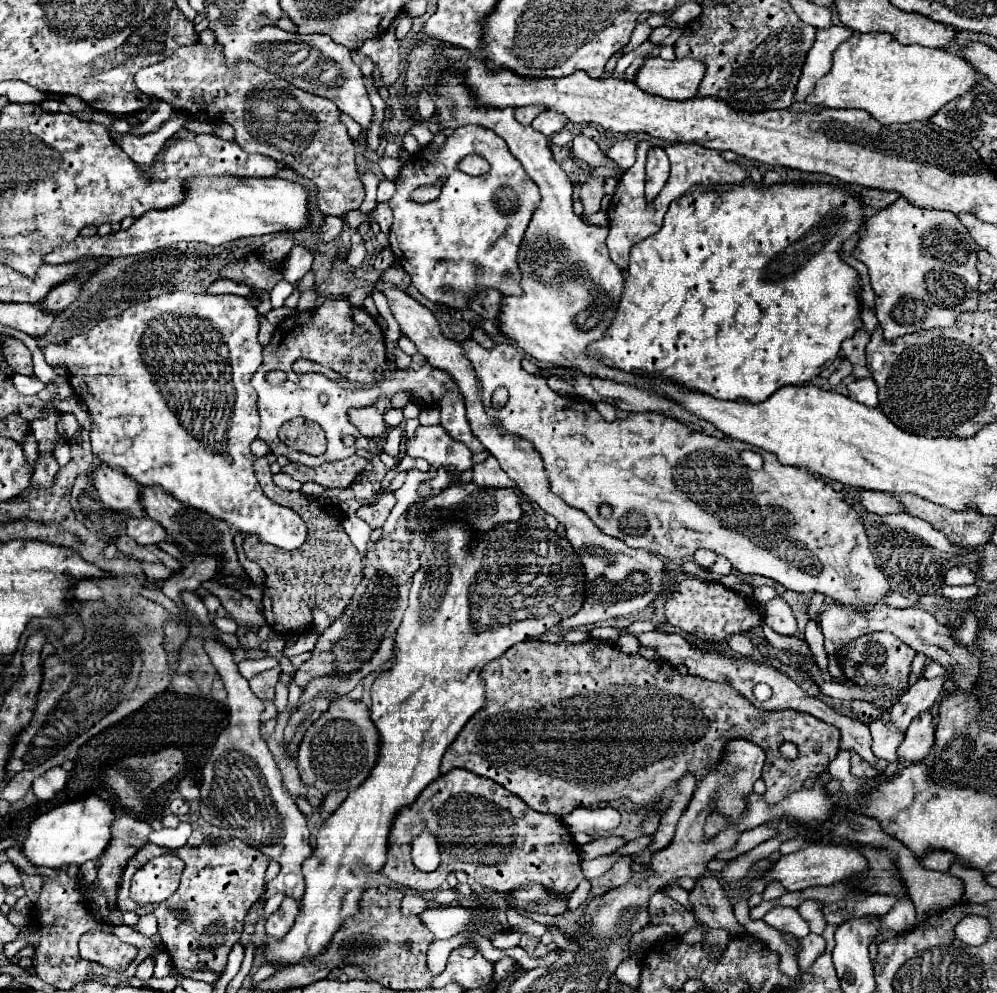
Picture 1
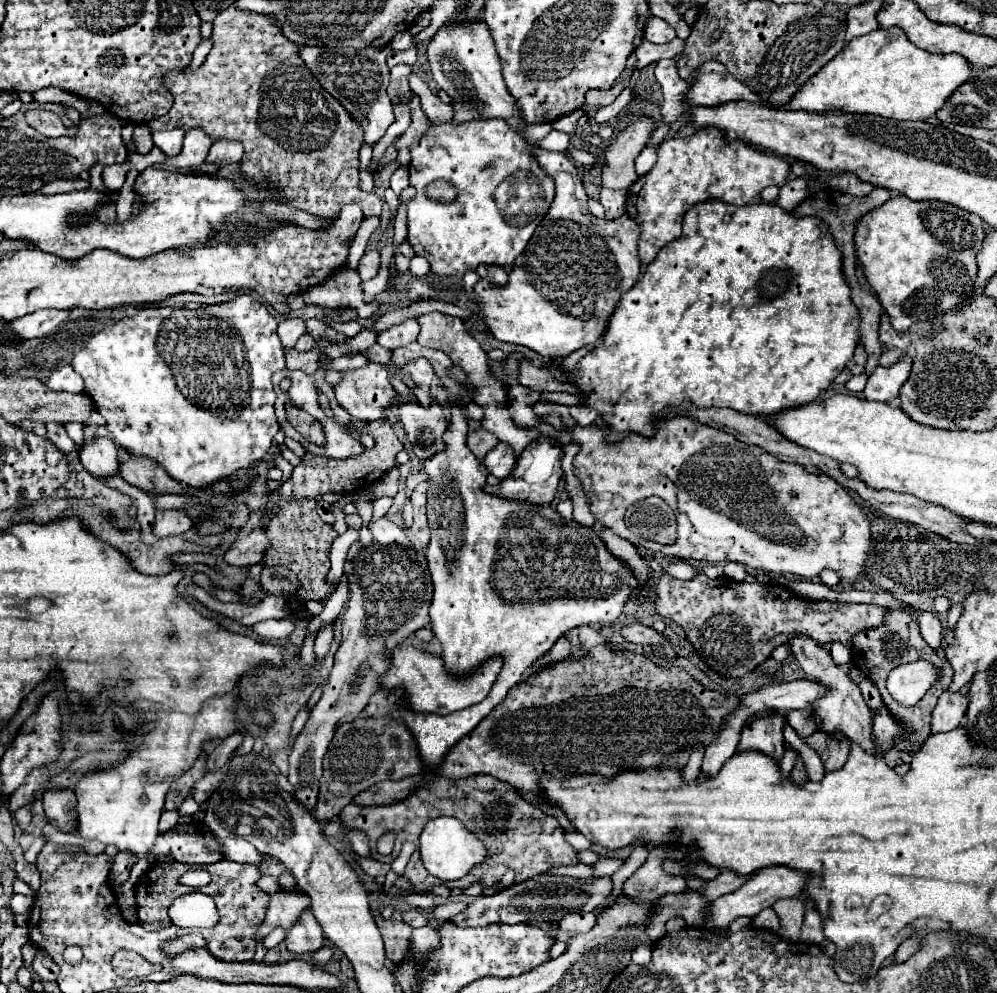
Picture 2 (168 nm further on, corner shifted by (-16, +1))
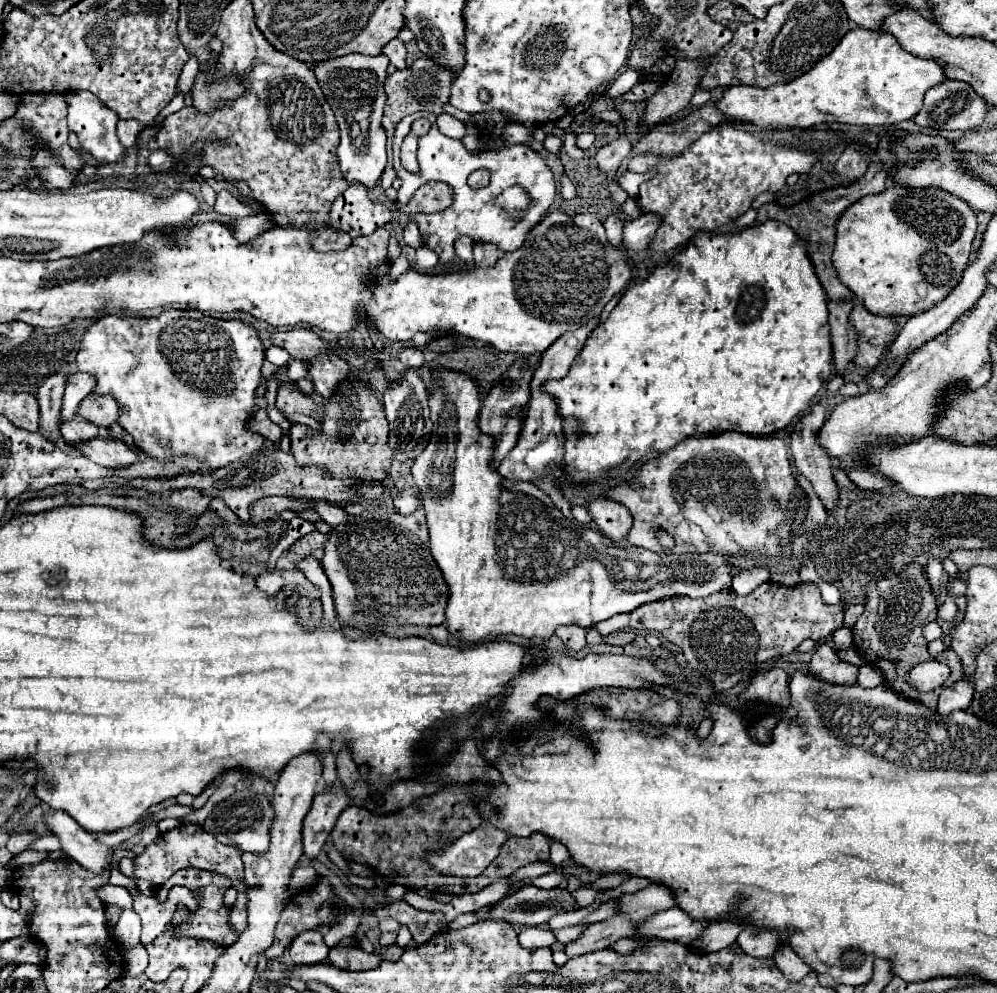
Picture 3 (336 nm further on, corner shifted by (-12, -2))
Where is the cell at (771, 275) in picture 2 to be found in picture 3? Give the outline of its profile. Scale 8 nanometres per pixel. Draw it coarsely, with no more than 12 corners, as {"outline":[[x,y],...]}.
{"outline":[[698,231],[568,375],[564,471],[774,433],[834,367],[808,241]]}

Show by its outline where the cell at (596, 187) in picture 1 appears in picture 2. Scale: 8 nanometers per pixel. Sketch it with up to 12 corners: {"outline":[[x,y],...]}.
{"outline":[[638,118],[604,150],[602,186],[636,182],[634,160],[656,130]]}

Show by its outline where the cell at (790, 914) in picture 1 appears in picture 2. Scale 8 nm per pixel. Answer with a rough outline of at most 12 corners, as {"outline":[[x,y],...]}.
{"outline":[[772,908],[752,918],[754,928],[776,932],[780,928]]}

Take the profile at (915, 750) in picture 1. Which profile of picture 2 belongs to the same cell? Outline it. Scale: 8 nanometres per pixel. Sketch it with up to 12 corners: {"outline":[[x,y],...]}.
{"outline":[[944,692],[932,712],[932,732],[964,722],[968,694]]}

